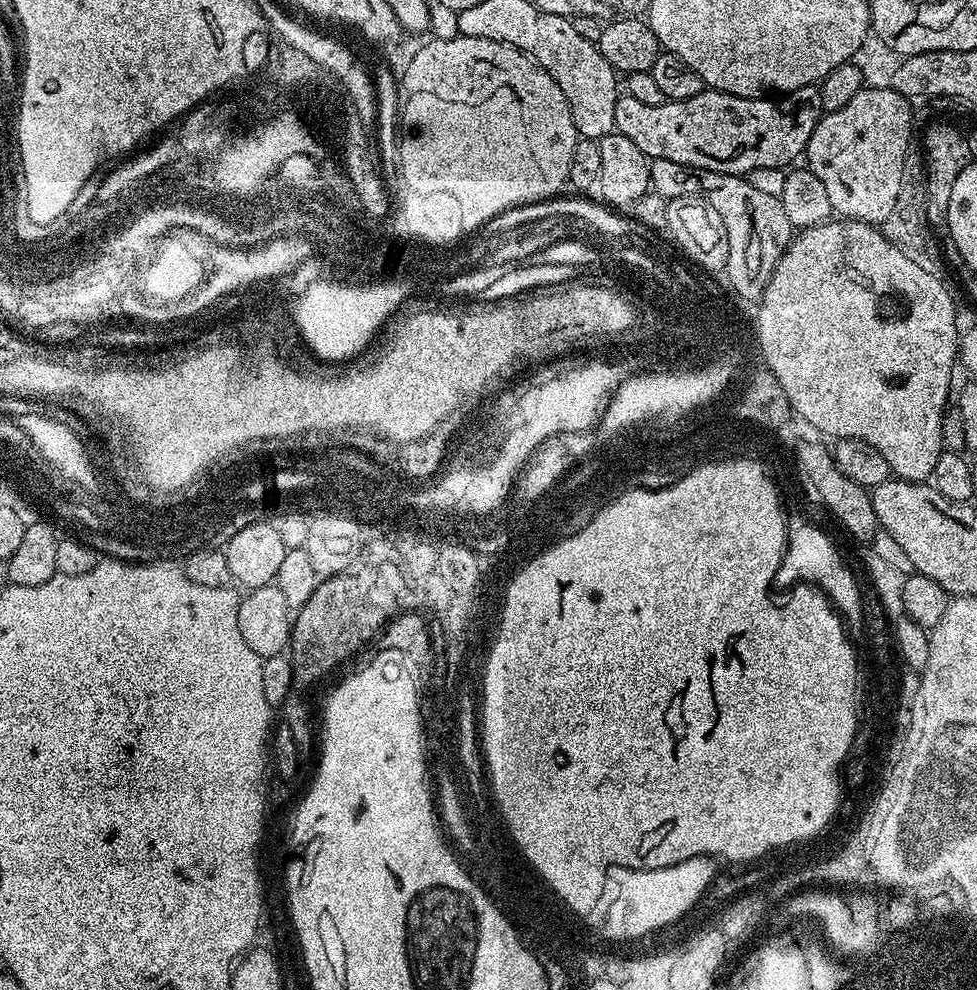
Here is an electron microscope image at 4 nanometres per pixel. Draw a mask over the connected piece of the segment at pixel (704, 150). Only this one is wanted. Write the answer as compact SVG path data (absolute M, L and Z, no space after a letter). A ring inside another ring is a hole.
M812 86L799 88L779 98L753 98L705 90L694 98L665 100L658 106L646 106L646 102L638 102L638 98L624 94L614 106L615 131L626 134L626 138L630 138L630 142L634 142L634 146L652 160L669 160L685 164L687 168L701 168L731 176L744 176L759 168L784 168L796 162L791 160L799 156L801 159L821 115L820 93Z

